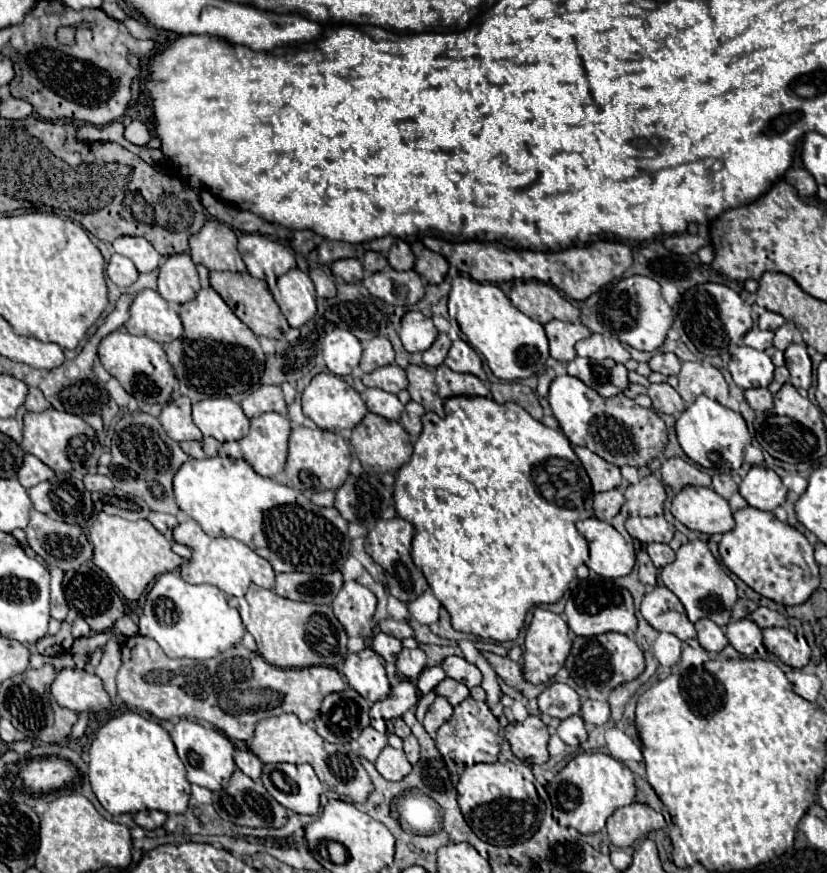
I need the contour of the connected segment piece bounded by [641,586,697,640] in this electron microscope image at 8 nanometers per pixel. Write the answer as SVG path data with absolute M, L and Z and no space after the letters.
M655 586L645 594L641 602L641 614L655 630L671 632L679 636L679 640L697 636L695 626L683 612L683 604L679 604L679 598L665 586Z

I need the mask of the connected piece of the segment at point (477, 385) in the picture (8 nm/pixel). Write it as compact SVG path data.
M445 364L437 366L435 384L437 384L439 396L443 400L447 400L451 396L483 396L483 398L489 398L491 396L489 388L477 376L453 372Z

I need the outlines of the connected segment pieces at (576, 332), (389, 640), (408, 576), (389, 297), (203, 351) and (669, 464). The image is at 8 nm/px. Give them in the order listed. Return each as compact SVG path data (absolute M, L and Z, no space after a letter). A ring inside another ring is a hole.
M551 320L545 324L547 340L549 340L549 350L551 358L559 362L569 362L573 360L575 354L575 342L591 336L589 328L583 326L581 322L561 322L561 320Z
M377 632L375 638L373 638L373 650L389 664L395 664L395 658L397 654L401 652L401 642L389 634L383 634L383 632Z
M395 516L391 520L379 520L375 524L375 528L369 532L367 544L365 544L367 554L385 572L389 594L395 596L401 602L411 602L411 600L415 600L417 596L421 596L429 588L423 572L413 564L413 558L411 558L411 540L413 540L413 534L415 534L413 524L403 520L403 518L399 518L399 516Z
M387 268L387 272L375 272L365 276L363 280L365 288L373 294L385 300L393 306L405 306L405 304L417 304L425 296L425 284L423 278L415 270L393 270Z
M201 288L191 302L181 306L179 316L185 326L185 340L175 340L167 346L167 358L179 382L207 396L233 396L259 384L265 370L259 340L213 288Z
M669 458L661 464L661 478L673 492L679 492L685 486L711 486L711 476L701 472L699 466L685 462L683 458Z

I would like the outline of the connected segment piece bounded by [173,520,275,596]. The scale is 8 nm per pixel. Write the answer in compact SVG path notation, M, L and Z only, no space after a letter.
M183 520L173 530L173 540L185 544L193 552L189 568L181 568L181 578L189 584L213 584L229 596L245 596L251 582L269 590L275 586L275 572L271 564L235 538L207 536L195 520Z

